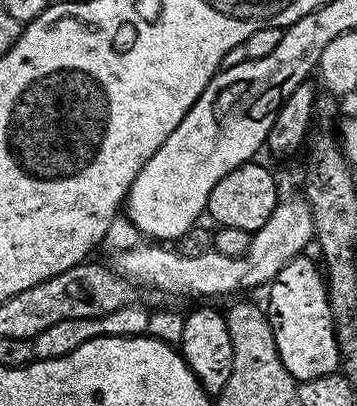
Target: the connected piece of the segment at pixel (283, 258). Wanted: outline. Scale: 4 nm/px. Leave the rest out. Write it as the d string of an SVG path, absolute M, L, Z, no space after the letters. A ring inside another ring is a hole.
M297 196L297 198L281 199L277 203L274 212L270 214L270 219L252 235L250 248L244 253L243 258L222 256L222 252L218 252L214 248L202 252L202 256L182 256L179 249L169 248L164 244L141 244L129 250L115 251L111 255L112 262L110 261L110 266L120 277L124 277L128 281L140 286L144 284L172 294L218 296L260 285L262 285L261 287L269 285L290 259L299 257L305 251L303 249L308 244L309 246L311 245L314 237L315 230L313 228L312 210L309 207L307 199Z

